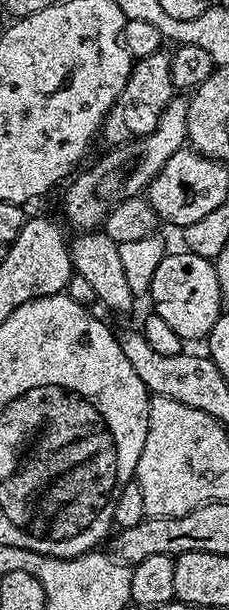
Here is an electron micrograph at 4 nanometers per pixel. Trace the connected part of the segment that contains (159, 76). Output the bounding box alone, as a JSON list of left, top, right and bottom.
[103,51,175,146]

